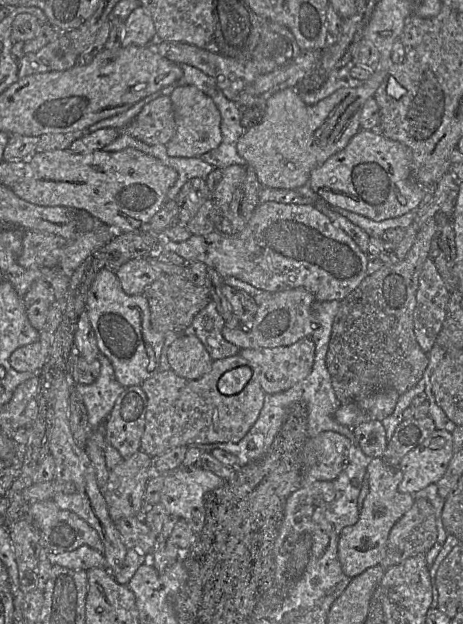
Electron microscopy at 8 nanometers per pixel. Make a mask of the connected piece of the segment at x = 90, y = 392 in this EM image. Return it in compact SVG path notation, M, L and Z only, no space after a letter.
M103 354L98 356L98 360L101 369L96 381L89 385L76 383L74 386L75 392L86 407L91 428L104 425L116 400L125 389L116 379L110 360Z

